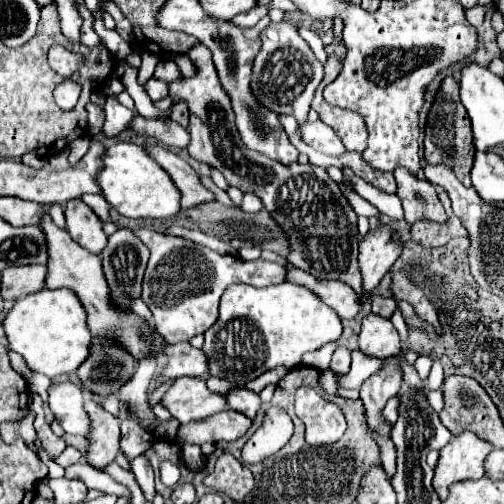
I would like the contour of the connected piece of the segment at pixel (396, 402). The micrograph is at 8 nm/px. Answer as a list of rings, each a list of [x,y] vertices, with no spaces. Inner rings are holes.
[[[398,395],[392,397],[386,403],[382,413],[385,420],[393,425],[398,418],[398,407],[400,406],[400,398]]]

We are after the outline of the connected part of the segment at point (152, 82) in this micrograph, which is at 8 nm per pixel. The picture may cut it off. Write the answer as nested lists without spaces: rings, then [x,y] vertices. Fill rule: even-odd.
[[[151,77],[151,79],[145,83],[145,91],[147,91],[147,95],[151,97],[151,101],[159,101],[159,99],[167,97],[167,83],[161,81],[161,79]]]

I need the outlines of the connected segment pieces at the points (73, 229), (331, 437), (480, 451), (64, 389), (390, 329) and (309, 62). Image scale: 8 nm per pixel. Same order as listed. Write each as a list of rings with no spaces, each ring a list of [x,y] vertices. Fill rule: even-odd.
[[[73,199],[65,203],[65,219],[67,231],[81,247],[89,249],[91,253],[99,255],[101,249],[107,245],[107,235],[103,231],[101,219],[85,205],[81,199]]]
[[[297,389],[295,413],[305,425],[305,439],[311,446],[333,444],[345,431],[341,409],[315,389]]]
[[[461,433],[441,449],[439,463],[435,467],[433,487],[441,501],[449,495],[449,485],[463,479],[479,479],[485,475],[485,457],[491,453],[491,445],[481,441],[475,433]]]
[[[65,381],[57,387],[49,389],[49,407],[57,419],[61,419],[61,425],[65,433],[69,435],[89,435],[89,415],[83,409],[83,391]]]
[[[369,313],[359,333],[359,349],[371,357],[389,359],[401,353],[401,339],[391,319]]]
[[[281,21],[271,23],[263,33],[261,53],[255,57],[253,69],[253,93],[255,97],[275,113],[293,115],[299,123],[307,121],[307,113],[313,101],[313,93],[323,79],[323,63],[319,63],[311,51],[311,47],[299,37],[297,27]]]

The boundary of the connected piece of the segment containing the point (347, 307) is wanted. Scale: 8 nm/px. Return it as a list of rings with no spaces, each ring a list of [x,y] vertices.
[[[287,267],[287,281],[309,287],[313,293],[321,297],[321,301],[325,301],[331,309],[335,309],[335,313],[341,319],[353,319],[363,309],[361,297],[343,281],[317,279],[301,269],[291,269],[291,267]]]

